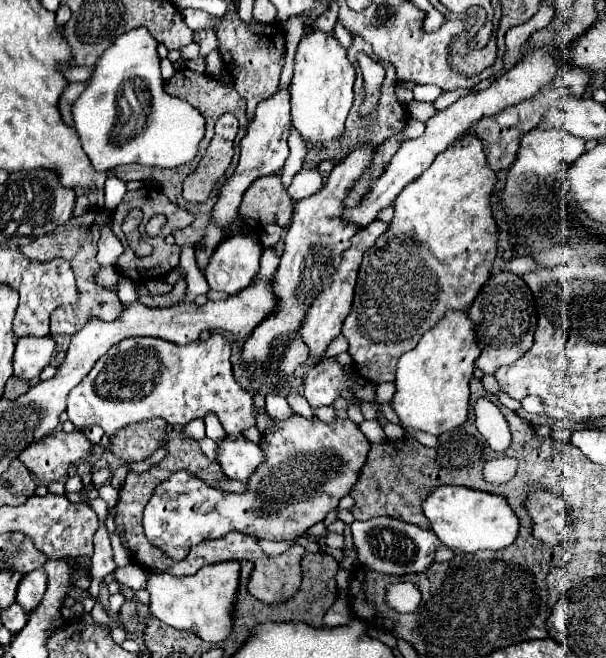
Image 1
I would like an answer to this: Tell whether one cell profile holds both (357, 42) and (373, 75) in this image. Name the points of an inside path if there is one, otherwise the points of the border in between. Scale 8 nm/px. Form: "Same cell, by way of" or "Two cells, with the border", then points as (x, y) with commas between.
Two cells, with the border (357, 59), (359, 53), (363, 53), (364, 55), (371, 56), (371, 58), (376, 59)

